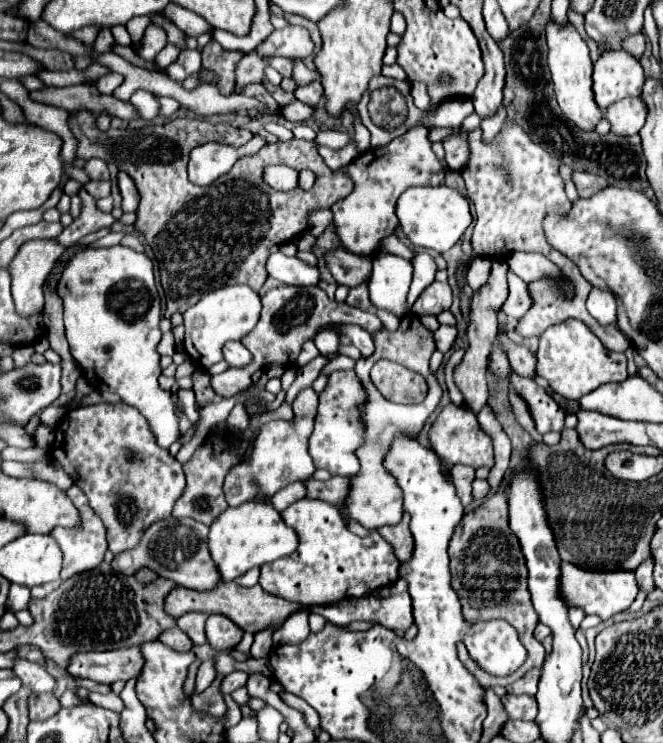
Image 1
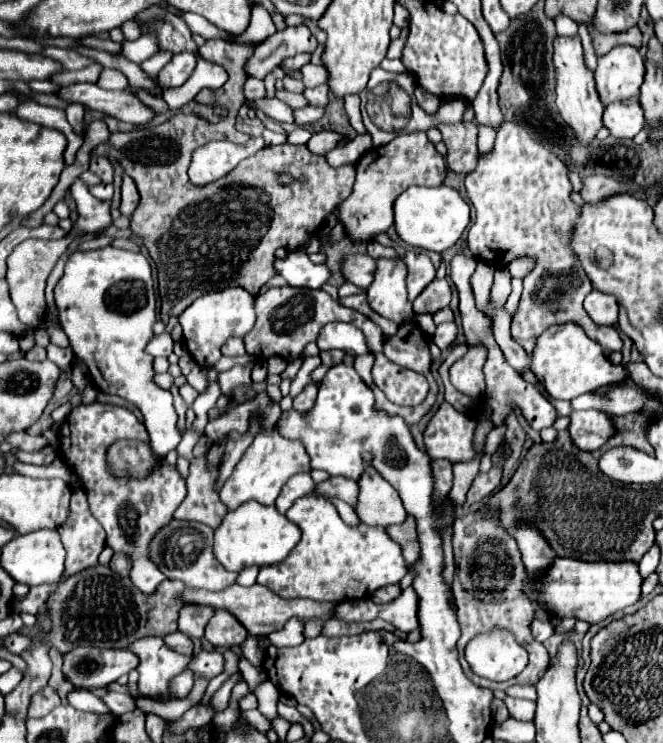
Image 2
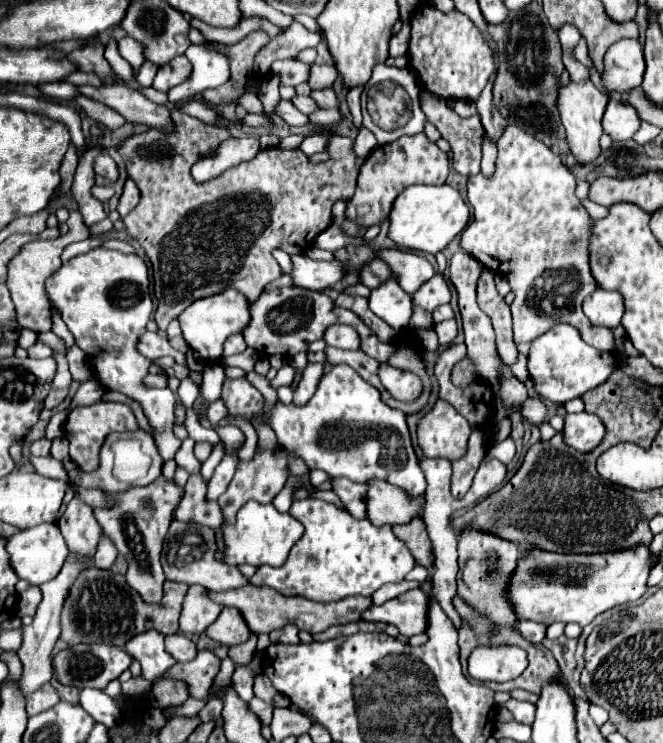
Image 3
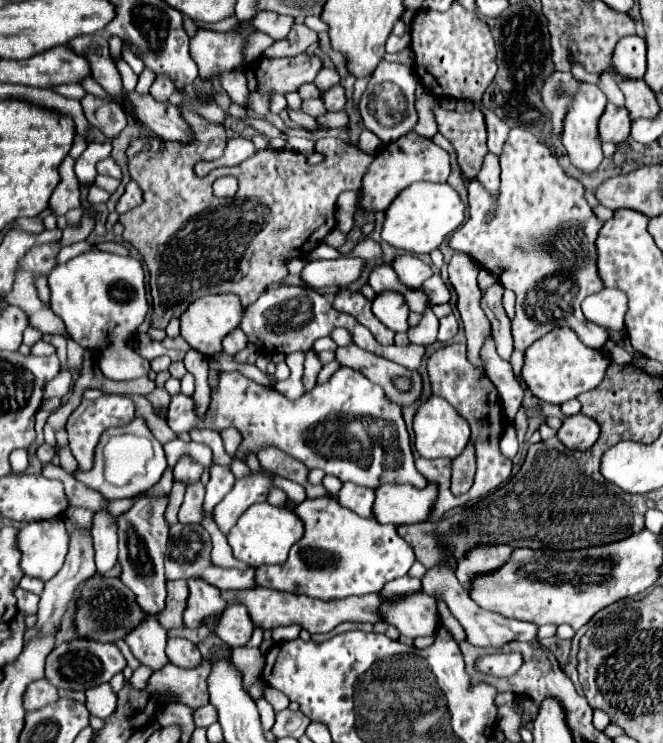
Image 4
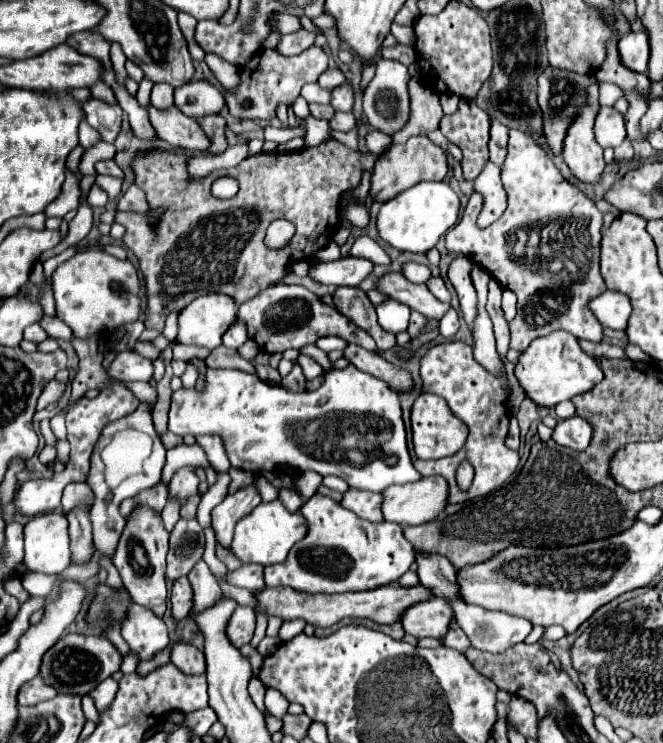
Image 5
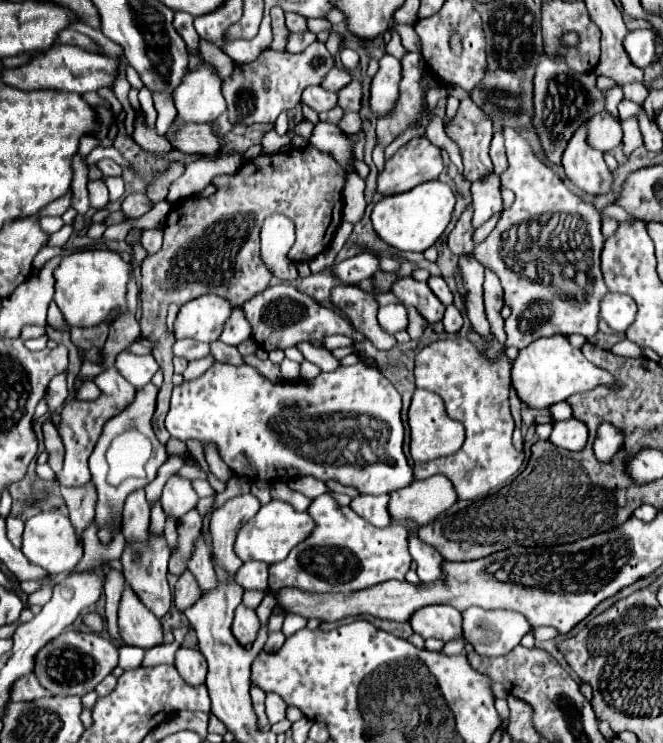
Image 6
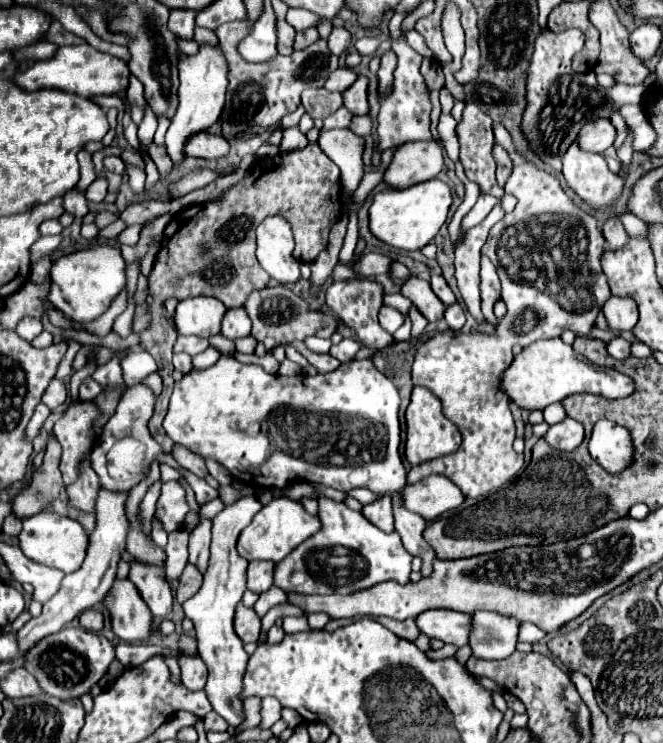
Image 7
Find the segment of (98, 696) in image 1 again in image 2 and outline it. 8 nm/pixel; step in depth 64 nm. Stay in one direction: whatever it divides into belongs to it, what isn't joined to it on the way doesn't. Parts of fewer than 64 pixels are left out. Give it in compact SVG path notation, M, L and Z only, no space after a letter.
M109 692L102 697L102 700L116 716L121 716L136 708L135 700L127 693Z

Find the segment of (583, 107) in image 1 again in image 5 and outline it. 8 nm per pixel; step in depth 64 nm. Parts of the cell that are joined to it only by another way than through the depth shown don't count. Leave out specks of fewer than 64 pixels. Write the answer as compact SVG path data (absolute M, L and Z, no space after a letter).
M598 86L588 88L590 106L584 106L574 120L574 124L568 128L566 140L564 140L564 162L568 164L570 172L580 182L598 182L602 178L602 172L606 168L606 162L602 158L602 148L594 140L594 118L598 112Z

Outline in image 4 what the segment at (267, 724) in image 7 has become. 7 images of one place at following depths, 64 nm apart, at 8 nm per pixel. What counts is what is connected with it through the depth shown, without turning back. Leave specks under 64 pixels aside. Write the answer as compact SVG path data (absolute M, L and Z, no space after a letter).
M268 686L268 688L264 690L264 698L266 698L266 702L274 708L274 712L286 710L288 704L290 704L290 700L288 700L280 690L276 690L276 688L272 688L272 686Z

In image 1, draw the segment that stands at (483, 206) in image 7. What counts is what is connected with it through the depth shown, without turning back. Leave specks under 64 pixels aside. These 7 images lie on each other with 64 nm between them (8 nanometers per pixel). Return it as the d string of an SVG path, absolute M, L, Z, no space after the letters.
M500 108L500 114L496 114L494 118L484 120L484 122L480 124L480 128L482 128L482 142L484 142L484 144L492 142L494 136L496 136L496 132L500 132L500 128L502 128L504 122L506 122L506 112L504 112L504 108Z

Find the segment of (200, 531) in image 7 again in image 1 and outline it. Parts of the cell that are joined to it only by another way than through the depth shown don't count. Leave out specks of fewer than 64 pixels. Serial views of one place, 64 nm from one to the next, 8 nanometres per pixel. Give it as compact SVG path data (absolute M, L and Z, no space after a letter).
M186 612L178 620L178 628L182 632L186 632L194 644L204 644L206 642L206 636L204 636L206 618L208 618L208 614L204 614L204 612Z

